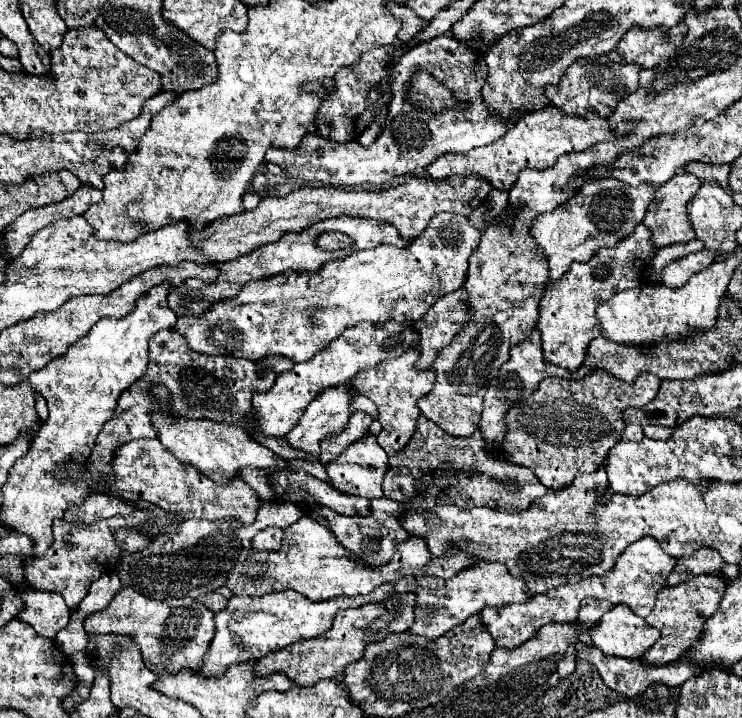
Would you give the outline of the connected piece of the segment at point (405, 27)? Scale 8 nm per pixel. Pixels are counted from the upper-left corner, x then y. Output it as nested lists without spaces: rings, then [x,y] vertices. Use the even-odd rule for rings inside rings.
[[[394,4],[392,8],[394,8],[394,16],[402,20],[402,28],[400,28],[400,32],[398,32],[398,42],[402,42],[402,44],[406,46],[406,44],[412,42],[412,38],[414,38],[422,28],[426,28],[428,22],[426,22],[426,20],[420,20],[420,16],[416,16],[416,12],[412,12],[412,10],[408,10],[408,8],[400,6],[400,4]]]

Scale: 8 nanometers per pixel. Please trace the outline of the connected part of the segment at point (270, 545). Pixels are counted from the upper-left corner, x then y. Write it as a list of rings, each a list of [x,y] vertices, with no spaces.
[[[266,528],[266,530],[258,532],[252,538],[252,550],[256,550],[256,552],[270,552],[270,550],[280,548],[282,534],[284,534],[284,530],[280,530],[280,528]]]

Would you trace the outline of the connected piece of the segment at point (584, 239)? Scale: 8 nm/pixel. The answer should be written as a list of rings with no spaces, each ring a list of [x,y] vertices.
[[[604,178],[598,182],[588,182],[572,200],[564,202],[560,208],[548,214],[536,216],[530,226],[530,236],[542,248],[548,260],[548,276],[560,278],[566,274],[572,262],[588,262],[602,246],[614,246],[626,238],[636,224],[646,216],[646,208],[654,198],[656,188],[652,184],[640,184],[636,188]]]

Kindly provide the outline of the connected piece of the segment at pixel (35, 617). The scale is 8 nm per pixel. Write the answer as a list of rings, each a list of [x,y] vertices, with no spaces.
[[[30,586],[20,590],[26,608],[18,614],[18,618],[30,624],[40,636],[56,638],[58,630],[62,630],[70,618],[70,608],[66,606],[64,598],[60,594],[32,590]]]

